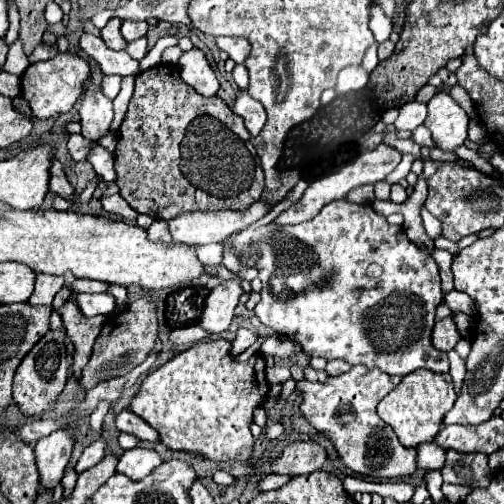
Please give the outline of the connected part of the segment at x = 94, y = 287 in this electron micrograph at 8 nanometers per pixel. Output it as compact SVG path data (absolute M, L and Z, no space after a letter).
M75 279L69 289L73 293L105 293L111 285L105 285L103 281L95 281L90 279Z

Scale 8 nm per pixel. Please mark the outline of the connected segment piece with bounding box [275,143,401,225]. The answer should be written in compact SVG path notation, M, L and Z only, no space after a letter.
M381 143L381 145L377 145L375 149L363 149L361 153L359 153L359 157L355 159L355 161L351 161L349 165L345 165L345 167L341 167L339 171L335 171L335 173L329 173L329 175L323 175L323 177L319 177L319 179L315 179L313 183L309 183L309 187L307 187L307 191L303 193L303 197L297 201L297 203L293 203L289 209L285 209L275 221L279 223L279 225L293 225L293 223L301 223L301 221L307 221L307 219L311 219L323 205L327 205L327 203L331 203L331 201L335 201L335 199L343 199L343 197L347 197L347 193L353 189L353 187L359 187L359 185L365 185L365 183L377 183L377 181L383 181L397 165L399 165L399 161L401 161L401 153L395 149L395 147L389 147L389 145L385 145L385 143Z

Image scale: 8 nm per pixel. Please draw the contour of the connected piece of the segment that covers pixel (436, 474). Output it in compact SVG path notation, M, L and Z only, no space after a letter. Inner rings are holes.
M433 470L427 471L424 476L424 480L427 484L427 489L430 493L430 496L434 502L441 501L444 496L441 491L441 486L443 484L443 479L440 471Z

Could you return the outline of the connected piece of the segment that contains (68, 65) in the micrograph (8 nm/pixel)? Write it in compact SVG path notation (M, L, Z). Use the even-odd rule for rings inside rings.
M59 53L53 59L27 67L27 71L21 75L21 93L31 105L33 115L37 115L39 119L49 119L67 113L77 103L77 99L85 91L85 81L89 81L89 77L91 65L85 59L73 53Z

